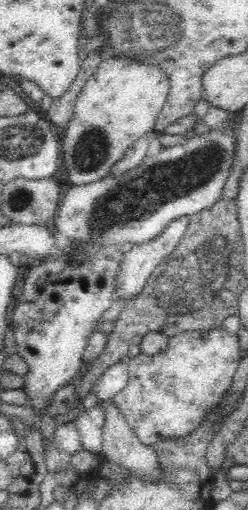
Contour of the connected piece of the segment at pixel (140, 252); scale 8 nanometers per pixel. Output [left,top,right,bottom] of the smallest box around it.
[113,217,190,302]

